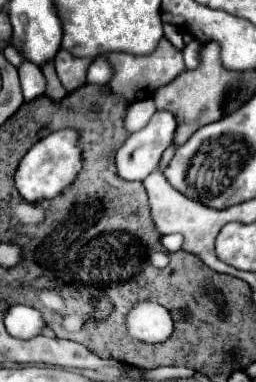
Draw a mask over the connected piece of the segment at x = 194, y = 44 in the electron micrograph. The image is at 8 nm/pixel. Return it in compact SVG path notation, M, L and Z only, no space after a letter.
M192 39L190 43L184 45L182 53L184 53L186 69L196 69L200 65L200 49L202 49L202 43L198 43L198 39Z

